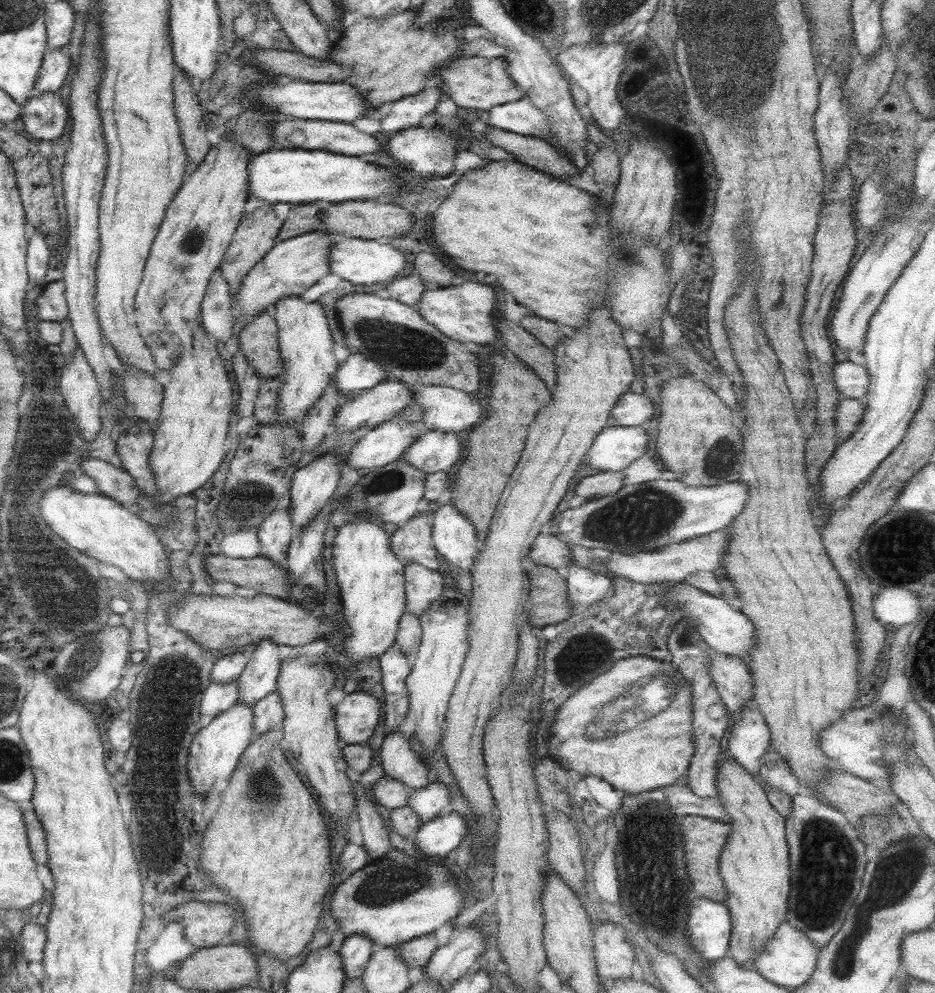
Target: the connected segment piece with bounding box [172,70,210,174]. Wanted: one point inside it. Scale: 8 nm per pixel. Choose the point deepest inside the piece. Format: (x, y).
(188, 113)

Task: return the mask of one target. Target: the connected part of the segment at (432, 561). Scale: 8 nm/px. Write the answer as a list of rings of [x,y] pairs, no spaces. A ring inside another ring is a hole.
[[[416,513],[407,522],[398,525],[389,537],[389,548],[403,566],[414,562],[429,570],[439,570],[437,552],[431,540],[431,515],[432,513]]]

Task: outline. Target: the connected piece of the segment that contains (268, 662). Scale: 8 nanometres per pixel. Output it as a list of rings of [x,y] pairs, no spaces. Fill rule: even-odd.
[[[270,640],[258,642],[245,668],[236,678],[237,704],[253,706],[260,698],[275,691],[281,660],[277,658],[277,644]]]

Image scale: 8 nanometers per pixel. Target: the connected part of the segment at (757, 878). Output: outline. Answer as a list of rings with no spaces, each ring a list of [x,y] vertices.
[[[719,753],[715,771],[716,797],[729,817],[727,842],[721,848],[718,873],[727,893],[724,905],[730,916],[730,935],[725,957],[751,968],[761,945],[784,921],[791,888],[784,819],[767,800],[754,776],[729,755]]]

